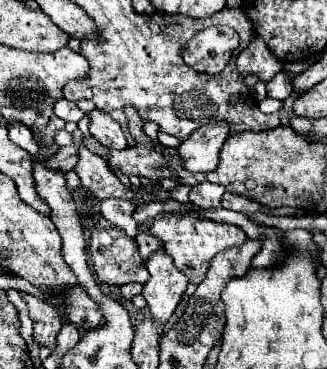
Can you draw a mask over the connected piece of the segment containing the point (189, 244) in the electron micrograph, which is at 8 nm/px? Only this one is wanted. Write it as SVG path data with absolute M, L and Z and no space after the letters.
M176 215L176 217L162 217L154 221L152 233L164 243L166 253L174 259L176 267L190 279L190 283L200 285L206 277L208 265L212 257L224 249L238 247L244 243L244 231L236 225L222 225L222 223L212 223L212 221L202 221L192 215Z

